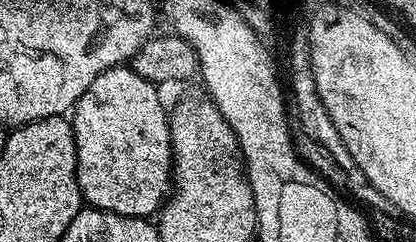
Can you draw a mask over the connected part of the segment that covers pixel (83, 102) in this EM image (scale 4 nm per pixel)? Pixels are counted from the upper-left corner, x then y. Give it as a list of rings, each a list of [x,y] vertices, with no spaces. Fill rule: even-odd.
[[[121,64],[102,71],[94,80],[94,84],[90,84],[90,88],[86,88],[86,92],[82,92],[82,96],[76,101],[76,105],[72,107],[70,121],[72,123],[74,144],[76,145],[76,180],[80,189],[81,199],[89,207],[97,210],[109,210],[115,214],[130,216],[131,218],[148,218],[155,215],[169,197],[170,175],[172,172],[172,145],[170,144],[166,106],[164,110],[163,104],[160,103],[160,94],[156,90],[159,90],[157,83],[147,82],[142,76],[138,76],[138,72],[132,70],[131,65]]]

